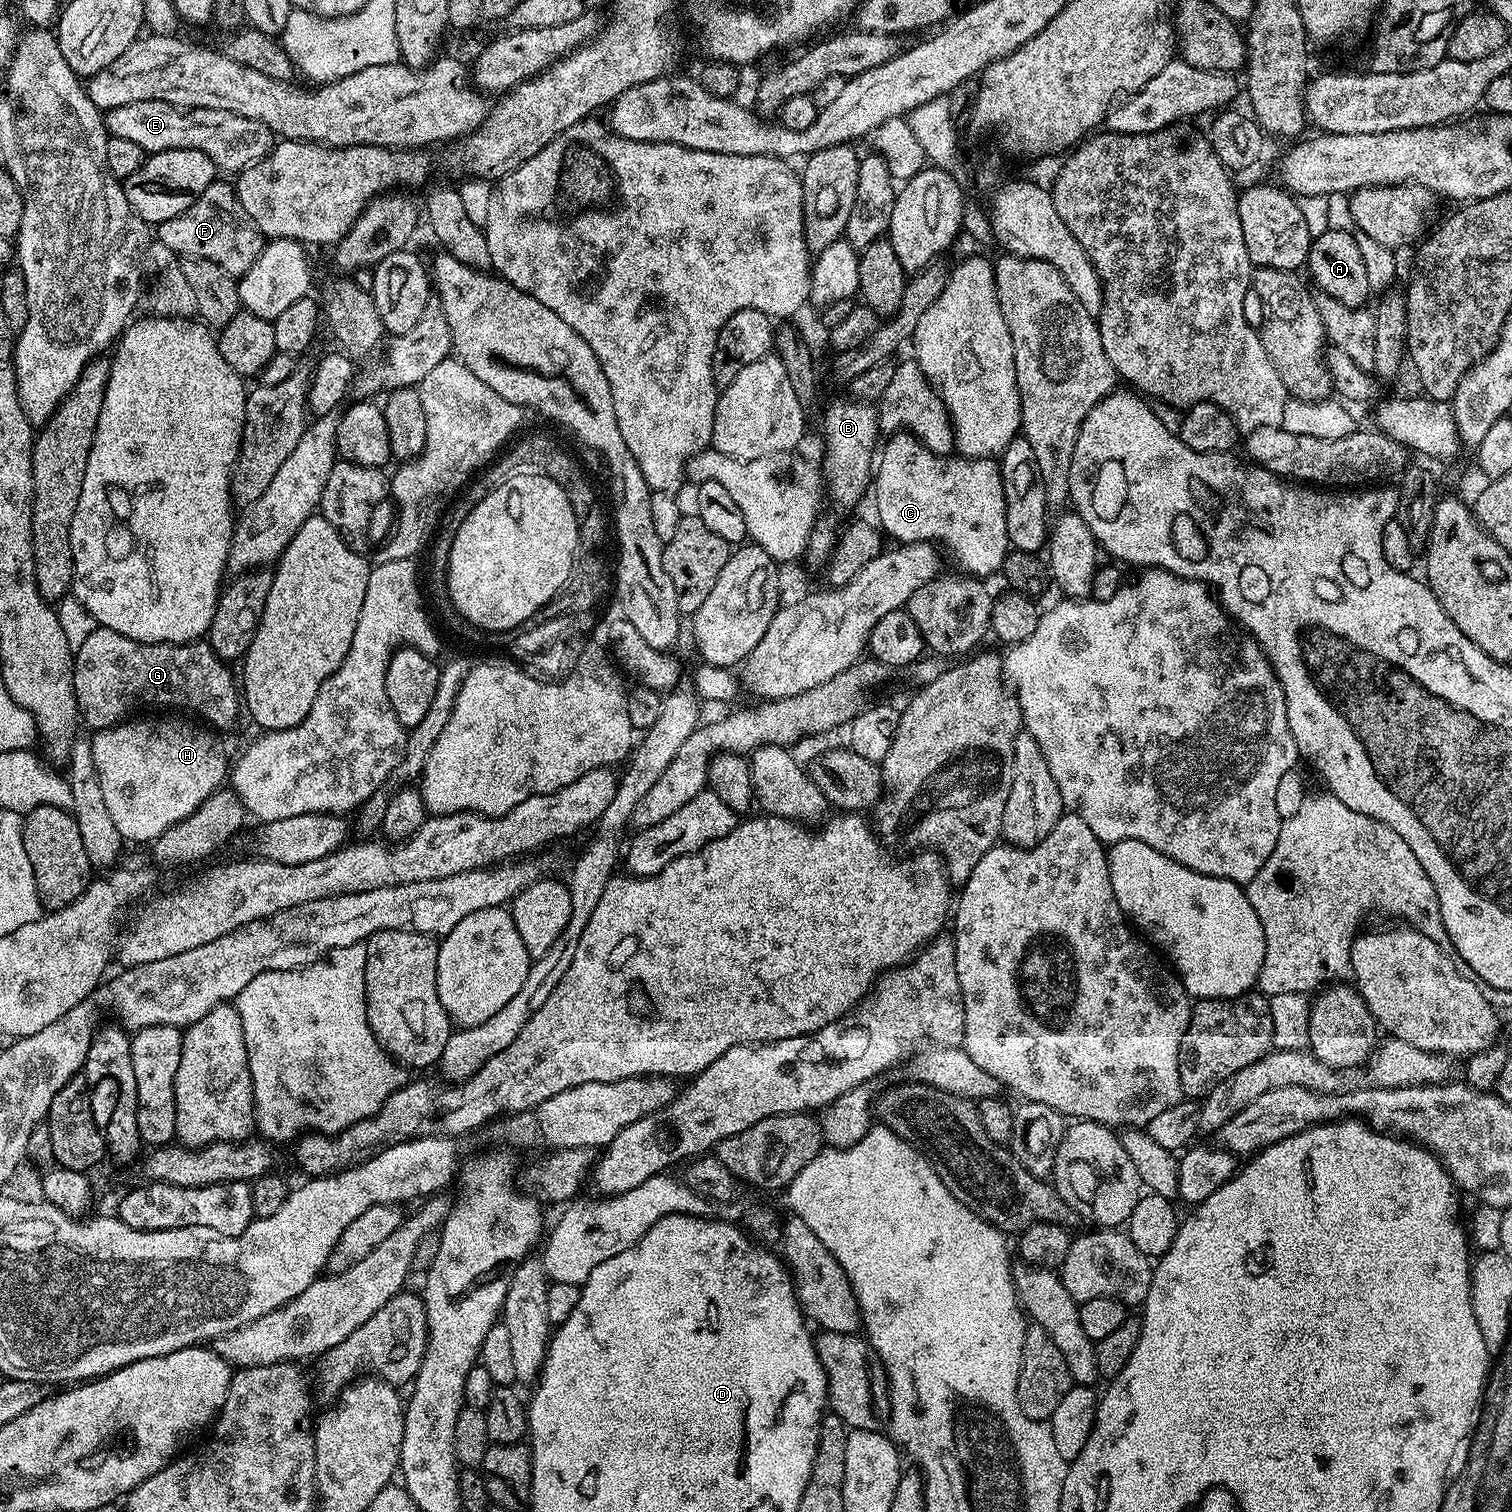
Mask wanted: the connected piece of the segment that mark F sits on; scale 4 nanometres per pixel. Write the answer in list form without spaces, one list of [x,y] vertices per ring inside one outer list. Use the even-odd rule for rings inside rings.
[[[217,178],[192,205],[182,214],[162,222],[154,232],[155,239],[162,246],[170,246],[177,254],[201,256],[226,270],[226,274],[237,278],[244,276],[263,250],[266,240],[252,221],[240,213],[236,200],[236,189],[231,183],[223,184]]]

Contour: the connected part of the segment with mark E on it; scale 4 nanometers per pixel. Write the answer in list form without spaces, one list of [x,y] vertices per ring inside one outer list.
[[[161,100],[130,102],[126,106],[107,109],[104,126],[109,136],[127,138],[142,146],[146,154],[175,148],[202,150],[202,154],[209,156],[221,173],[238,174],[261,160],[274,147],[274,133],[254,118],[239,116],[230,110],[175,108],[170,102]]]

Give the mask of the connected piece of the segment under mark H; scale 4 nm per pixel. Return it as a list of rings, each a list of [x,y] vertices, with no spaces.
[[[129,718],[112,728],[99,729],[91,737],[91,743],[94,769],[102,786],[103,801],[106,802],[111,821],[118,828],[118,834],[124,842],[137,840],[147,845],[159,838],[167,828],[198,810],[204,799],[225,783],[230,772],[230,759],[216,737],[219,735],[199,723],[191,724],[188,720],[136,719]]]

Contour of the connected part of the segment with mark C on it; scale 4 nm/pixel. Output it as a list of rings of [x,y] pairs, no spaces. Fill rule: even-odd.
[[[907,430],[889,435],[885,440],[888,441],[885,444],[883,441],[874,468],[876,516],[880,519],[883,535],[893,536],[896,539],[893,541],[900,544],[917,544],[923,540],[935,542],[947,555],[948,552],[952,555],[961,573],[977,578],[989,578],[996,571],[997,575],[1010,551],[1006,534],[1006,498],[999,463],[992,458],[965,458],[959,454],[939,456]]]

